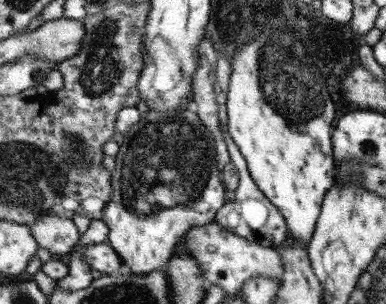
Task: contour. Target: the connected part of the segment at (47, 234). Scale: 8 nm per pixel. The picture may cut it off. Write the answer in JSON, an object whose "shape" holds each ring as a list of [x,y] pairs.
{"shape":[[[55,213],[39,216],[39,220],[27,224],[27,227],[33,231],[35,241],[39,243],[39,247],[49,251],[53,258],[68,258],[82,239],[82,235],[79,233],[73,219],[59,217]]]}

